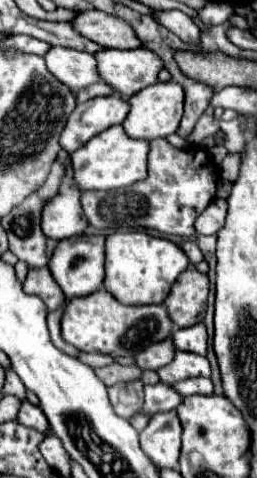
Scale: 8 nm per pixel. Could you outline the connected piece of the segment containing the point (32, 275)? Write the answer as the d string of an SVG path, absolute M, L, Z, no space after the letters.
M47 267L29 269L23 291L29 295L37 295L47 305L49 313L65 305L65 293L59 289L59 285L55 285L55 279L51 277L51 273L47 273Z

